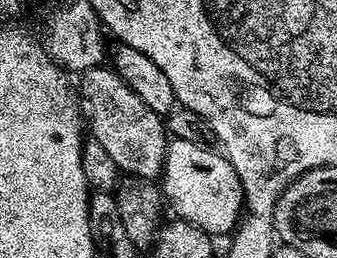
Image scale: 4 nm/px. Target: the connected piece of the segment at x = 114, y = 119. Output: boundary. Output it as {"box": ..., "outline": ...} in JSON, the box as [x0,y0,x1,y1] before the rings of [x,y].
{"box":[83,84,170,180],"outline":[[[130,84],[122,86],[102,86],[102,102],[88,102],[83,117],[88,121],[91,141],[106,148],[116,169],[134,178],[156,180],[163,175],[166,152],[170,149],[170,133],[164,127],[165,119],[154,112],[148,104],[134,92]]]}

